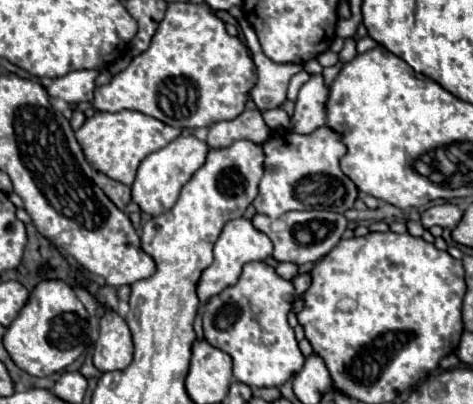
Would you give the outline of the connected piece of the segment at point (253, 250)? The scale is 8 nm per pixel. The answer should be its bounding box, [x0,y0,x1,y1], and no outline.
[197,217,273,303]

